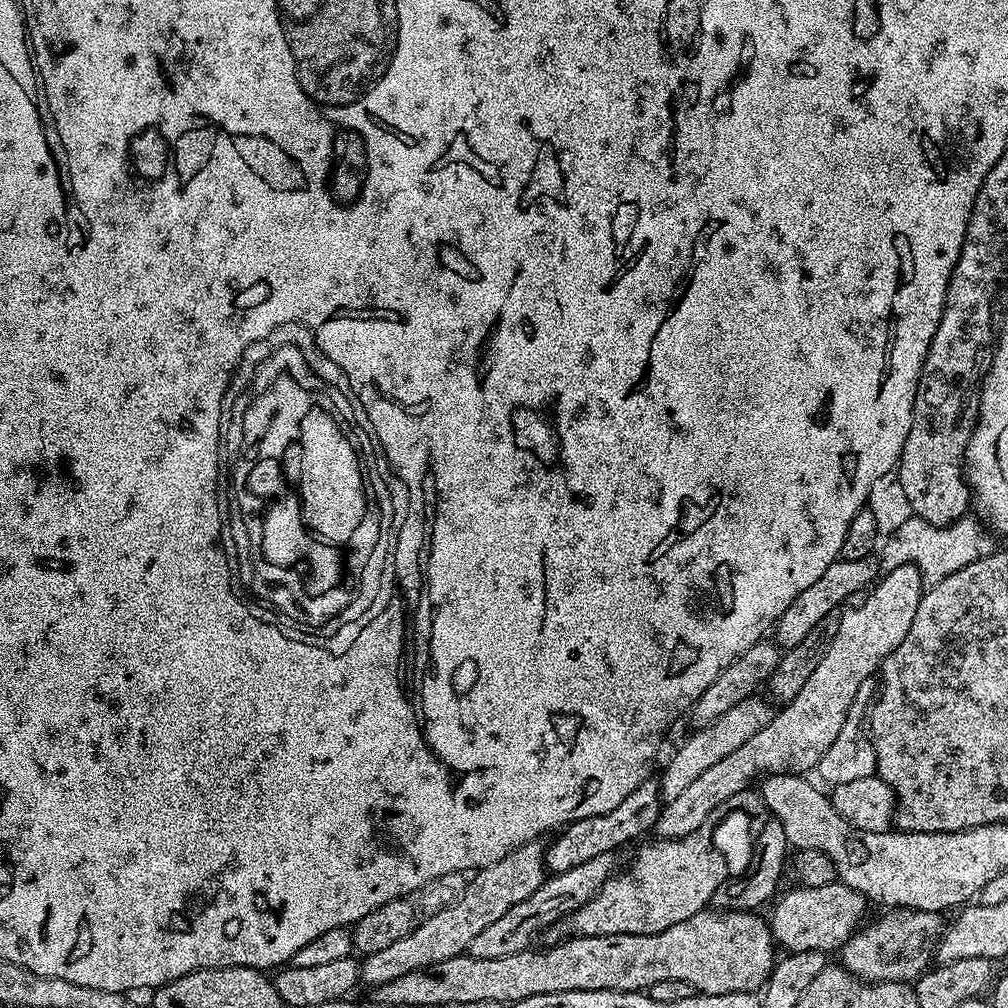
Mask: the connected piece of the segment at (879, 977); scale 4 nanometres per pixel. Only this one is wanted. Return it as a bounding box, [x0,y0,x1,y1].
[840,908,943,983]

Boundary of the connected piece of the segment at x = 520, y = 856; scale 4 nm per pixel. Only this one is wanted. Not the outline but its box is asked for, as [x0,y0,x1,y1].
[359,839,546,989]

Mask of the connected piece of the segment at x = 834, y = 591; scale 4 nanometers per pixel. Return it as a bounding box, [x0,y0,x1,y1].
[774,555,881,650]

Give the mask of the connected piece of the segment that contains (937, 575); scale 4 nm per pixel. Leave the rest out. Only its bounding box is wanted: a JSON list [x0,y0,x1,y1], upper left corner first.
[883,514,998,586]

